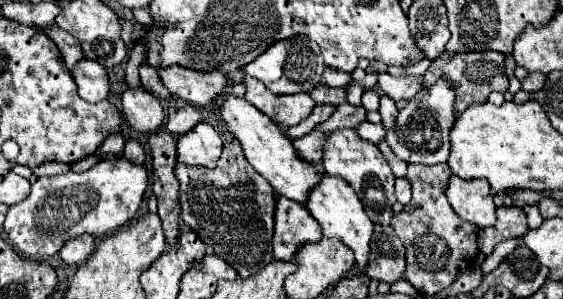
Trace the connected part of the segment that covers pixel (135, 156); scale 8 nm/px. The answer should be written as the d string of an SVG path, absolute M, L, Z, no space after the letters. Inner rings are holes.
M128 140L126 146L124 146L124 158L130 160L130 162L138 162L138 164L142 164L142 162L146 160L146 156L144 156L144 148L140 146L140 142L136 142L136 140Z

